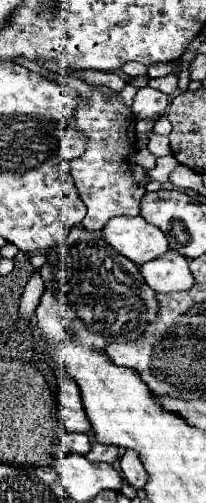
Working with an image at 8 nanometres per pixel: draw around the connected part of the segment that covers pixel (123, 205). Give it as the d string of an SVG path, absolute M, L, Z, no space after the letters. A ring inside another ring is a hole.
M93 87L93 99L89 105L79 99L75 127L89 137L85 155L71 161L71 175L79 197L87 207L83 227L89 231L101 231L105 223L117 215L139 215L139 203L151 177L147 169L135 163L135 119L131 109L121 103L119 93L113 91L107 99Z

